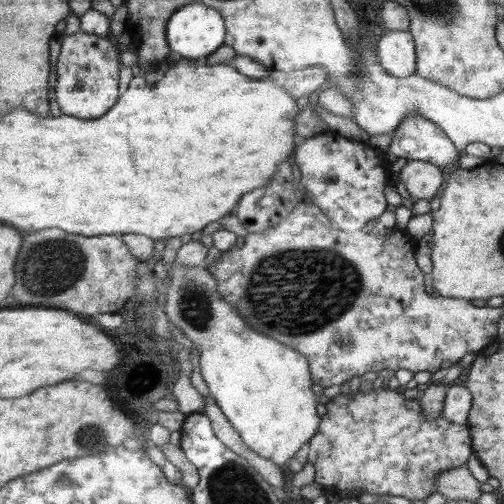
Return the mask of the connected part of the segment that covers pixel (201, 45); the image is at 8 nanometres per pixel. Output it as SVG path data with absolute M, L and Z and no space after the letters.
M190 3L182 6L168 18L166 24L166 39L172 51L182 57L197 59L207 57L225 42L226 27L222 15L214 8L200 3Z

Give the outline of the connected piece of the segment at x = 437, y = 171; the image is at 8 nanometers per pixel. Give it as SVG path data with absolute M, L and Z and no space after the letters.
M407 161L398 176L413 200L432 200L443 180L442 168L424 161Z

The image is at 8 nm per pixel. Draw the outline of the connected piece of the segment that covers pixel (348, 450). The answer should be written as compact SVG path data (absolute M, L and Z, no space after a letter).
M379 382L369 394L358 392L354 397L337 395L326 404L326 414L322 415L316 434L308 443L308 460L315 468L315 480L325 492L346 492L348 496L358 496L363 492L389 494L408 500L425 500L437 492L436 477L446 469L456 468L468 462L472 456L472 441L467 424L454 424L440 414L434 420L422 418L419 401L408 400L397 389L391 389Z

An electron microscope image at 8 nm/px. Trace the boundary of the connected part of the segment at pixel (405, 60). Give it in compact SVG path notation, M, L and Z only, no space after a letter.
M384 28L383 35L377 42L378 59L386 73L404 78L415 72L415 45L409 31Z

